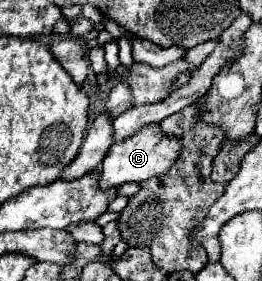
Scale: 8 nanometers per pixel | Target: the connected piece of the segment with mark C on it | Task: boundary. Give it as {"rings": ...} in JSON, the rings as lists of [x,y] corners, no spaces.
{"rings":[[[156,125],[142,127],[136,135],[112,145],[112,151],[104,159],[100,189],[120,187],[120,185],[130,183],[130,181],[142,183],[142,181],[148,181],[152,177],[160,177],[168,171],[168,167],[172,167],[176,163],[178,155],[180,155],[180,139],[178,137],[162,133],[160,127],[156,127]]]}

